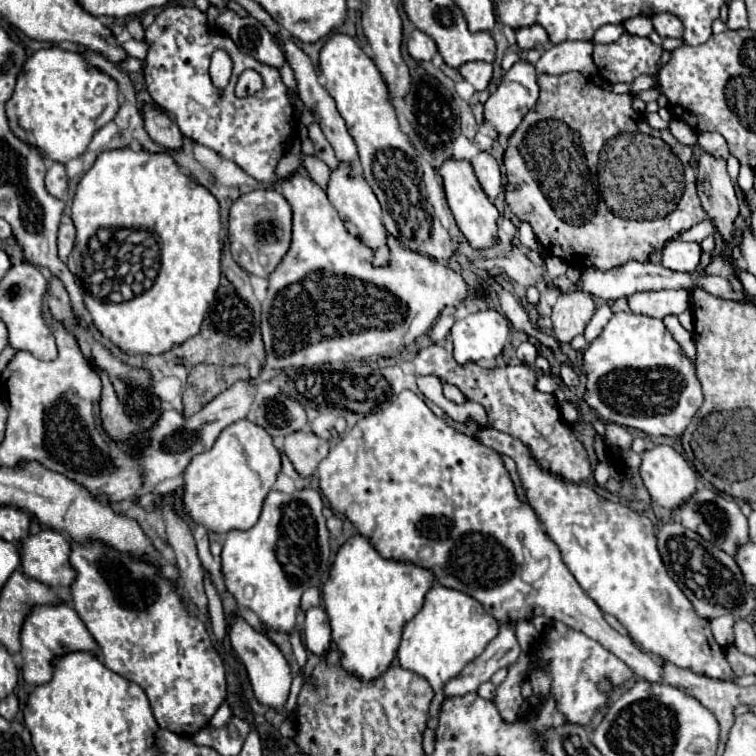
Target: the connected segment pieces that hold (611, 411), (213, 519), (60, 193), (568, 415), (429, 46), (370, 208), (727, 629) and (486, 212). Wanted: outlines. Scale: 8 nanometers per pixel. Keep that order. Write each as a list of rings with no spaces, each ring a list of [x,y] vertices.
[[[631,312],[613,314],[603,332],[585,350],[583,370],[587,374],[587,390],[583,400],[599,414],[599,418],[637,428],[649,436],[681,436],[681,432],[695,416],[697,408],[703,404],[701,384],[697,380],[695,366],[689,362],[683,348],[675,342],[671,332],[659,318]]]
[[[239,420],[233,422],[231,426],[227,426],[215,446],[203,454],[197,454],[191,464],[185,470],[185,492],[183,492],[183,504],[185,504],[185,512],[201,526],[205,526],[211,532],[229,532],[233,528],[237,530],[249,530],[259,514],[261,514],[261,506],[265,496],[269,494],[269,490],[273,488],[277,474],[281,472],[281,452],[275,448],[271,434],[263,428],[257,426],[249,420]]]
[[[49,162],[47,174],[45,174],[45,188],[55,198],[63,198],[65,196],[65,192],[67,192],[67,174],[65,174],[65,166],[63,164]]]
[[[565,400],[563,404],[561,404],[561,414],[563,414],[563,418],[565,418],[565,422],[569,422],[569,424],[573,424],[575,420],[577,420],[577,408],[575,408],[575,402],[571,402],[571,400]]]
[[[413,30],[413,34],[407,40],[407,50],[415,60],[431,60],[437,54],[433,38],[423,34],[421,30]]]
[[[339,164],[339,168],[335,172],[331,172],[327,196],[329,196],[329,202],[335,206],[335,210],[339,212],[347,232],[361,238],[361,242],[373,250],[373,262],[371,264],[377,268],[389,266],[391,254],[389,254],[389,246],[387,246],[387,230],[383,226],[383,220],[381,220],[381,206],[379,206],[373,190],[371,190],[371,186],[367,186],[365,178],[363,176],[349,178],[349,166]]]
[[[729,614],[711,620],[713,636],[715,636],[717,644],[723,648],[729,648],[733,644],[733,622],[735,622],[735,618],[731,618]]]
[[[449,158],[449,160],[445,160],[441,164],[439,176],[443,178],[443,186],[445,186],[445,196],[447,196],[449,208],[453,212],[455,220],[457,220],[459,230],[465,234],[469,244],[475,246],[475,248],[489,248],[493,242],[497,242],[497,224],[495,222],[497,222],[499,212],[489,202],[489,198],[483,194],[479,182],[475,178],[471,162]]]

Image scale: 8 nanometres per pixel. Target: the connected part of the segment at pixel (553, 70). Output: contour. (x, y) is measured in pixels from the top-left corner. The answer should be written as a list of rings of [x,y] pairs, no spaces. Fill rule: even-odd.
[[[593,40],[563,42],[545,50],[539,62],[535,64],[535,68],[537,72],[545,72],[545,74],[561,74],[561,72],[577,70],[581,74],[593,76],[597,68],[593,64],[591,52],[593,52]]]

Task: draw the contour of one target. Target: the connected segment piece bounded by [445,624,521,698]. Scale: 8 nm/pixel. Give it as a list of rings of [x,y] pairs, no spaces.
[[[511,624],[499,626],[499,634],[487,644],[481,656],[471,660],[459,676],[455,676],[445,686],[445,698],[467,694],[471,690],[477,690],[479,684],[487,682],[499,668],[513,666],[517,658],[521,656],[519,642],[515,638],[515,630]]]

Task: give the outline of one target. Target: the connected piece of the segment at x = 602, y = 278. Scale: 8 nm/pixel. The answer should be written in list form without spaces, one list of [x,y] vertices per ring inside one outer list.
[[[627,262],[625,266],[619,266],[615,270],[609,272],[599,272],[599,270],[583,270],[581,272],[581,288],[583,292],[591,292],[593,296],[601,296],[605,300],[617,300],[617,298],[625,298],[633,292],[641,292],[641,290],[665,290],[665,288],[685,288],[685,290],[693,290],[693,288],[705,288],[707,292],[721,296],[721,298],[729,298],[729,300],[743,300],[745,294],[731,290],[729,282],[725,278],[719,276],[707,276],[703,270],[695,272],[695,274],[679,274],[673,270],[667,270],[661,264],[651,264],[651,262]]]

